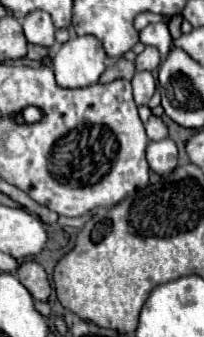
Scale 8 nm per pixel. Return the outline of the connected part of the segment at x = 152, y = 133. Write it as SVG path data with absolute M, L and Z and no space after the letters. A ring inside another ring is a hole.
M150 115L148 123L146 123L146 135L148 135L150 141L160 141L160 139L164 139L168 135L168 127L160 117Z

